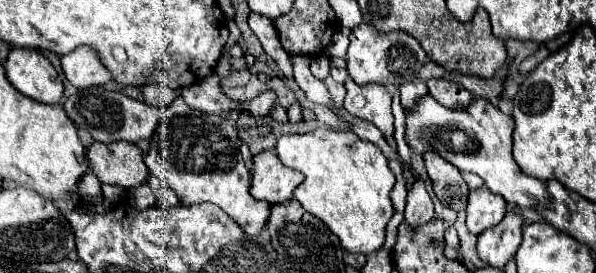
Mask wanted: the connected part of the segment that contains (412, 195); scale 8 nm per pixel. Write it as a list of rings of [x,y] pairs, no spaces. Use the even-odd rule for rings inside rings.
[[[404,162],[404,166],[410,170],[410,174],[414,178],[414,184],[412,184],[410,192],[408,192],[408,204],[406,204],[406,212],[404,212],[404,216],[406,216],[404,222],[412,230],[416,230],[416,228],[428,224],[434,218],[434,204],[432,204],[432,200],[430,200],[430,196],[426,192],[424,180],[420,176],[416,176],[412,166],[408,166],[406,162]]]

